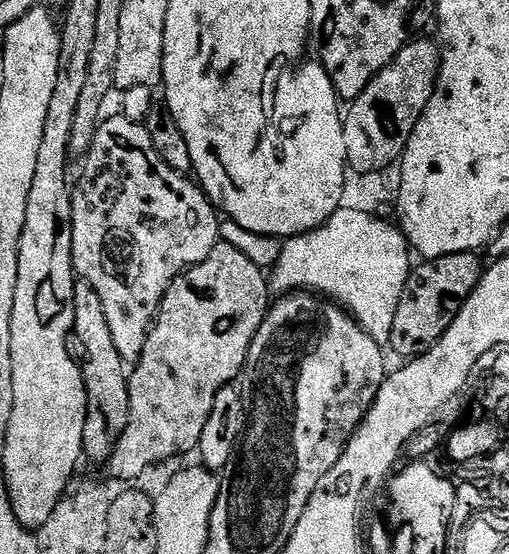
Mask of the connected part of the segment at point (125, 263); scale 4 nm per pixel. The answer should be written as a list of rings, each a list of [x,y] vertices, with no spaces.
[[[116,114],[109,120],[108,117],[101,119],[100,126],[94,134],[94,142],[90,146],[88,155],[83,157],[82,164],[84,164],[84,169],[80,172],[80,181],[77,184],[75,181],[72,188],[72,266],[76,270],[77,277],[83,283],[90,285],[98,294],[98,298],[102,298],[102,310],[106,310],[106,326],[110,326],[110,335],[114,337],[114,347],[118,349],[118,354],[126,362],[135,362],[139,360],[140,354],[144,350],[144,344],[148,340],[148,329],[156,319],[162,298],[169,286],[172,285],[172,281],[177,280],[192,265],[205,260],[210,254],[210,250],[214,250],[214,246],[220,240],[221,217],[203,191],[187,175],[175,172],[161,158],[158,150],[154,150],[154,142],[150,142],[150,134],[143,123],[130,121],[123,114]]]

